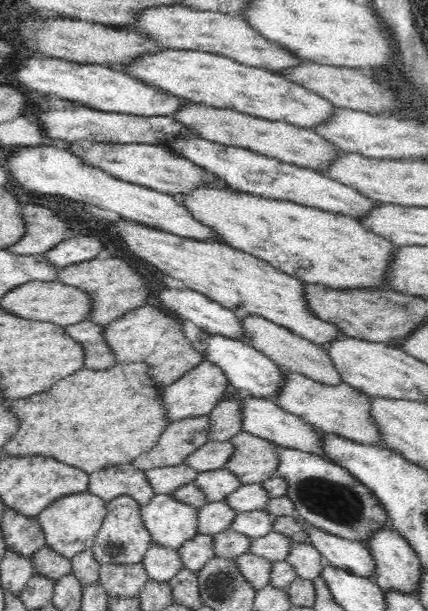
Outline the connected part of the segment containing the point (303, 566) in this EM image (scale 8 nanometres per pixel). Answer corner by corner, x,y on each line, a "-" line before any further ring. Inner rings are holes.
310,543
295,544
291,547
286,561
294,567
298,577
313,580
322,575
322,569
329,565
326,557

